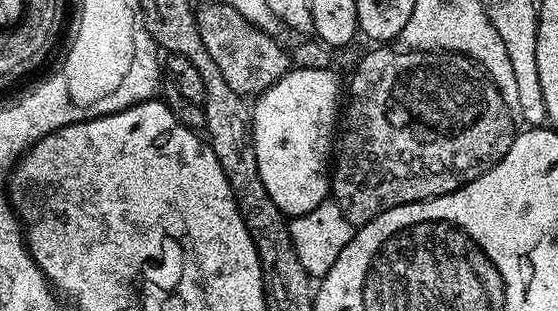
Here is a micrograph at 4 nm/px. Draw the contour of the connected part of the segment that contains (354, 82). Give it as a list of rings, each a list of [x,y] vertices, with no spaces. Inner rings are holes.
[[[375,46],[372,52],[365,53],[351,76],[351,89],[345,92],[341,135],[329,172],[329,192],[353,226],[368,224],[385,210],[464,188],[501,160],[517,135],[511,121],[513,114],[505,106],[499,87],[475,61],[459,52],[436,54],[391,47],[395,46]]]

